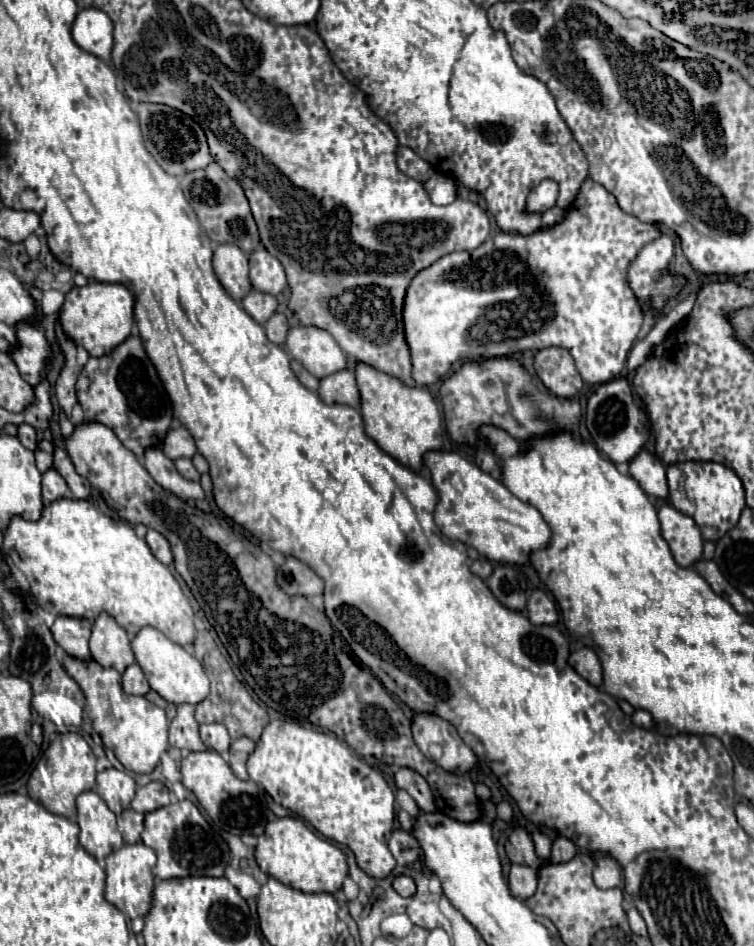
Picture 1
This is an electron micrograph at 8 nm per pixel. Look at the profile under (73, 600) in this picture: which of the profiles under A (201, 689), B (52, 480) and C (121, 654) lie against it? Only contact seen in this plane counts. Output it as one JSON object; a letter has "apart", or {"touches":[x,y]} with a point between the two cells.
{"A":{"touches":[163,634]},"B":{"touches":[58,499]},"C":{"touches":[116,623]}}

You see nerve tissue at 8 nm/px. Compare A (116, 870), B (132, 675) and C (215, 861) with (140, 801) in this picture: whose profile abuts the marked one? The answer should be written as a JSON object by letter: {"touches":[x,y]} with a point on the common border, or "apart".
{"A":"apart","B":"apart","C":{"touches":[157,809]}}

